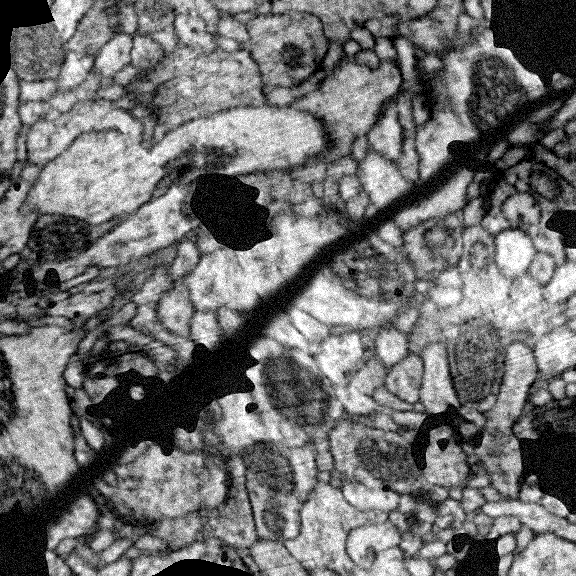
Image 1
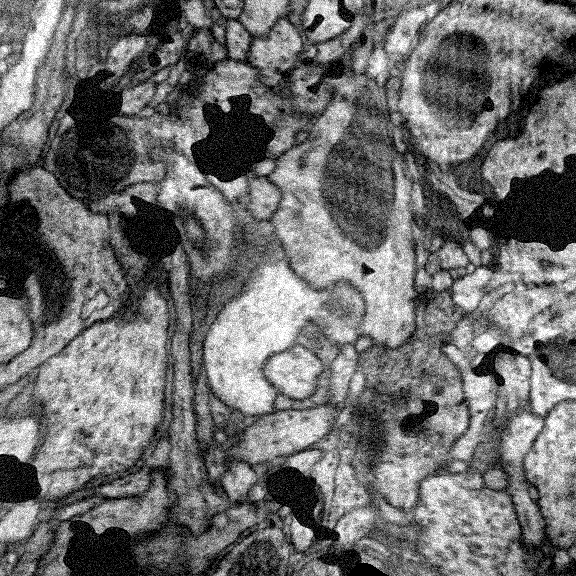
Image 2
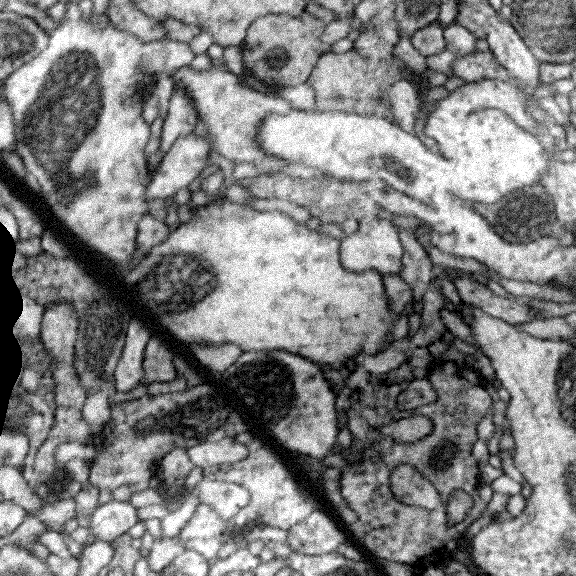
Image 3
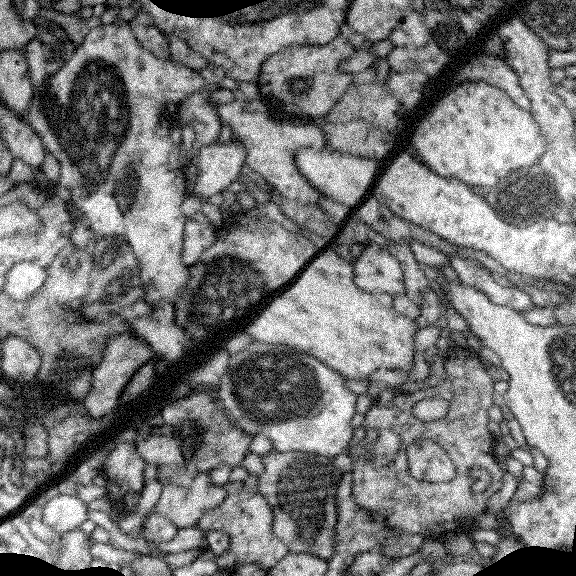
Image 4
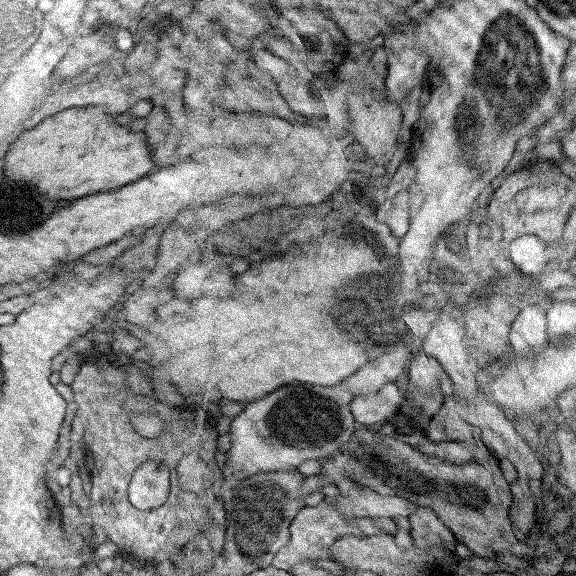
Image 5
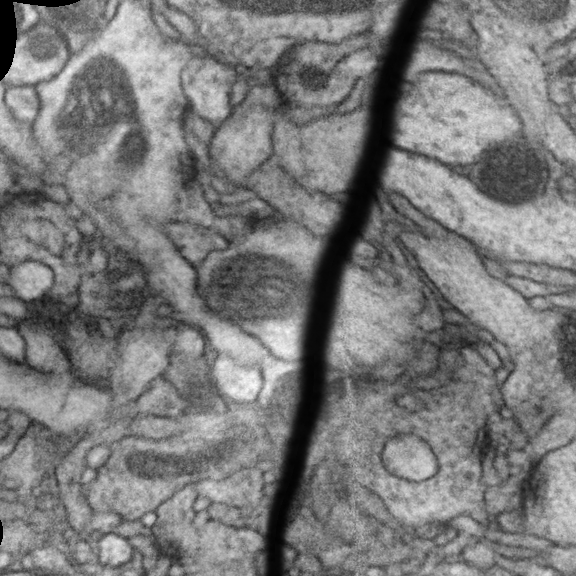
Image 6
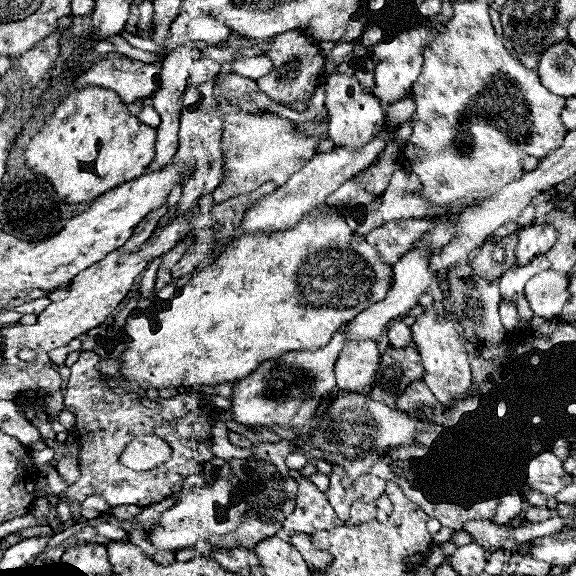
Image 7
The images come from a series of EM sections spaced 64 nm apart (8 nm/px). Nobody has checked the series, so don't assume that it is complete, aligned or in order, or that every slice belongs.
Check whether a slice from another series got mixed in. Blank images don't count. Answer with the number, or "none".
2

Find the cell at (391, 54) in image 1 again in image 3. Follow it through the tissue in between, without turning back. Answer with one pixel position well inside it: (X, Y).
(77, 119)

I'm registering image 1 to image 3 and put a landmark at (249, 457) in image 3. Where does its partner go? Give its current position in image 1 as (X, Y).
(341, 503)

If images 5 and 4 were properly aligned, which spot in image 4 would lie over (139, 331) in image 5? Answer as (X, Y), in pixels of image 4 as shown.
(433, 327)

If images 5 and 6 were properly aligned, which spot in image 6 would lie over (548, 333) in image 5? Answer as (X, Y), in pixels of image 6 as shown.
(27, 361)

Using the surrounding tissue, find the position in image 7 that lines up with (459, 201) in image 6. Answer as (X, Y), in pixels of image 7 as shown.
(84, 238)

